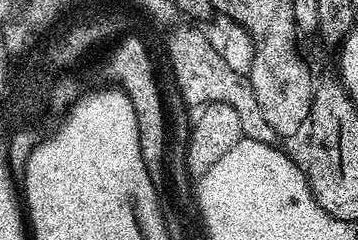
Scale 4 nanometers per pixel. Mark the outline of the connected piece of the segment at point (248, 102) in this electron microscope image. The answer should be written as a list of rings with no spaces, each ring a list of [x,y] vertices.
[[[195,28],[182,29],[170,41],[170,65],[174,68],[172,80],[178,84],[182,97],[186,100],[187,106],[205,107],[207,105],[227,105],[240,115],[240,127],[243,138],[247,141],[274,145],[279,140],[276,131],[272,131],[272,126],[268,119],[264,119],[264,114],[260,112],[260,103],[256,103],[256,95],[252,87],[248,84],[247,78],[241,73],[234,73],[222,58],[221,52],[214,49],[196,33]]]

